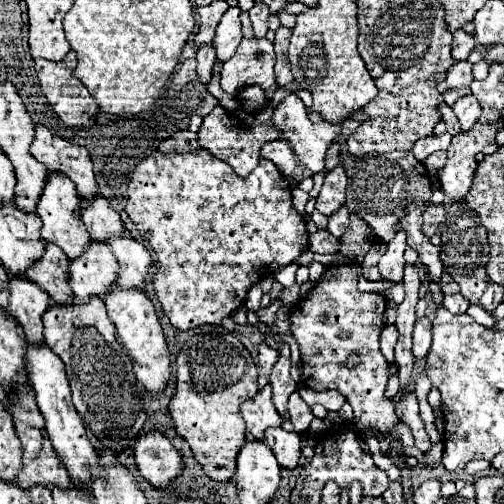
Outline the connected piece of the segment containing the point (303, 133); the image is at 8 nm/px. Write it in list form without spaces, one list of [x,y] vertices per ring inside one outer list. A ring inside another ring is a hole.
[[[291,93],[287,95],[275,109],[273,113],[273,125],[283,133],[283,139],[287,139],[287,143],[291,145],[291,149],[295,151],[295,155],[299,157],[299,161],[309,169],[309,171],[321,171],[323,169],[323,161],[325,161],[325,155],[327,155],[327,149],[329,145],[339,137],[341,133],[341,125],[333,125],[333,123],[311,123],[309,117],[307,117],[307,111],[305,111],[305,105],[303,101]]]

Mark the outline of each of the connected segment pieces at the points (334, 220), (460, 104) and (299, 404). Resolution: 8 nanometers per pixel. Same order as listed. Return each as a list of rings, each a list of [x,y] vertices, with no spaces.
[[[343,205],[335,215],[329,217],[329,227],[327,227],[327,231],[329,231],[331,235],[335,235],[335,237],[341,237],[347,227],[349,227],[349,211],[347,211],[347,207]]]
[[[467,95],[467,97],[457,99],[457,103],[453,105],[453,113],[459,119],[461,131],[469,131],[481,115],[481,105],[473,95]]]
[[[295,391],[291,397],[289,397],[289,417],[291,417],[291,423],[295,427],[297,433],[305,433],[313,421],[313,413],[311,413],[311,407],[301,399],[299,391]]]

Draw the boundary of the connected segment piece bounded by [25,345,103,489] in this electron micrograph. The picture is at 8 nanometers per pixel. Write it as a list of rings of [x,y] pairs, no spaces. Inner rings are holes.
[[[29,345],[25,363],[27,363],[31,385],[35,389],[37,407],[39,407],[41,415],[45,417],[47,435],[49,435],[53,447],[55,447],[55,453],[59,455],[59,461],[63,461],[63,465],[67,467],[67,473],[71,477],[71,485],[89,489],[91,479],[103,477],[103,469],[99,465],[99,455],[97,455],[95,447],[91,445],[91,441],[85,433],[85,425],[73,409],[71,389],[69,389],[69,383],[67,383],[63,361],[51,349],[47,349],[47,345],[41,345],[41,347]]]

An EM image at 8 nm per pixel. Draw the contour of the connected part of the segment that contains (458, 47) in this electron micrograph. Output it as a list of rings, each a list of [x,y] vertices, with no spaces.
[[[463,29],[453,31],[453,51],[451,51],[451,55],[453,55],[453,59],[455,59],[455,61],[467,59],[467,57],[469,57],[469,53],[475,49],[475,45],[477,45],[475,35],[465,33]]]

